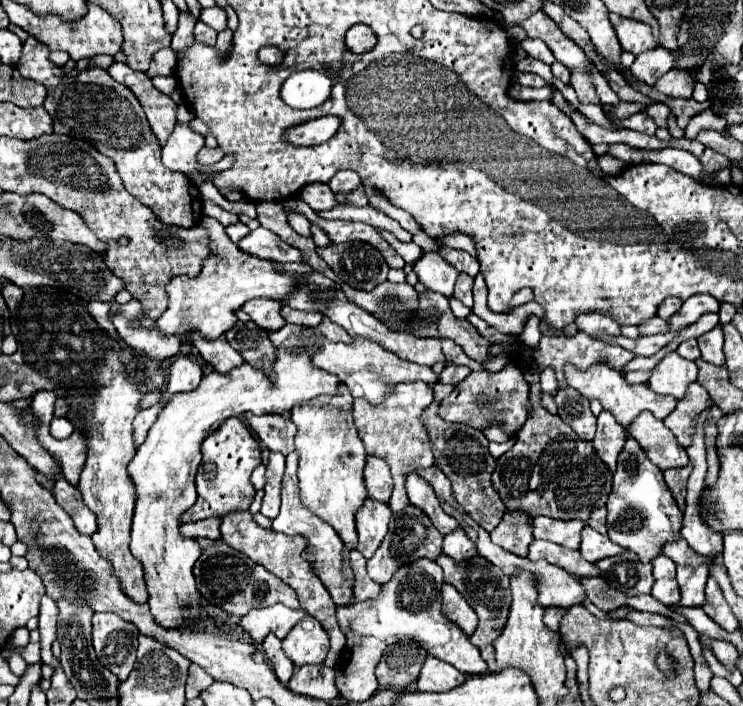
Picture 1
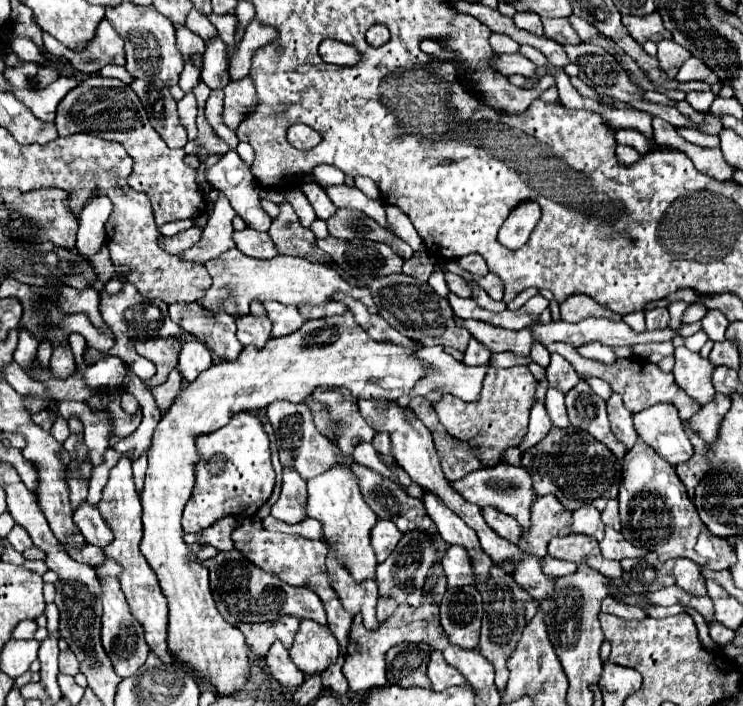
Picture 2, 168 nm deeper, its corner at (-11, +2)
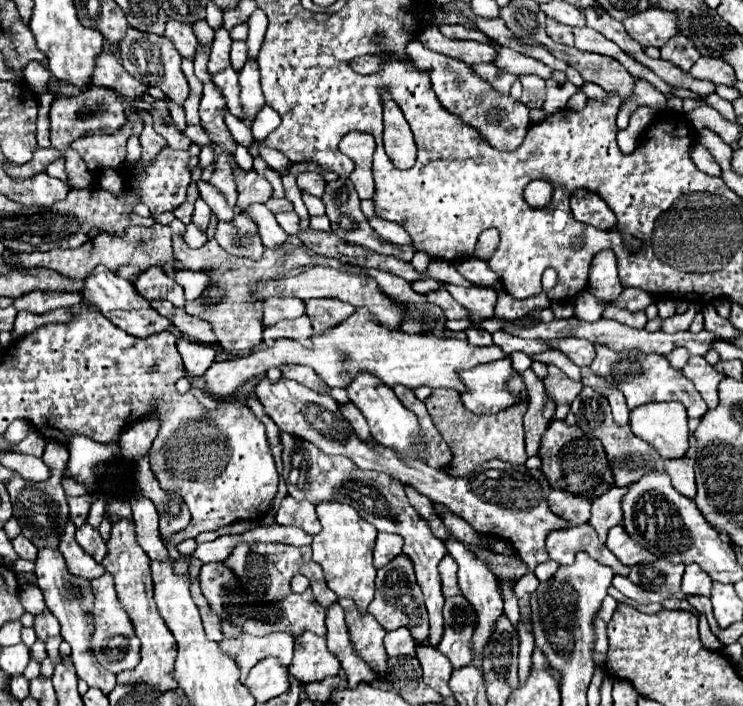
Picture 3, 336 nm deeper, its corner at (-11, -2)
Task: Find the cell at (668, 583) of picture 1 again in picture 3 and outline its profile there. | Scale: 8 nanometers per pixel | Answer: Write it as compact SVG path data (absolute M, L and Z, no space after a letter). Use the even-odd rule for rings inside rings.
M687 565L683 575L683 593L687 595L705 595L711 593L711 577L699 565Z

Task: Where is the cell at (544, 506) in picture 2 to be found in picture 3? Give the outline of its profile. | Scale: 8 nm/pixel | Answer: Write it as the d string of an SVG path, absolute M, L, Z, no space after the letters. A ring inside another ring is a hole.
M553 489L549 493L549 505L553 513L559 513L569 521L569 527L587 523L591 517L591 501L593 495L573 495L563 489Z

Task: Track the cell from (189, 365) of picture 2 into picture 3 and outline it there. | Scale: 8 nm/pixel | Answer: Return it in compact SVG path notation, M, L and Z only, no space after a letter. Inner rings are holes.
M183 337L177 339L177 349L179 349L179 355L183 357L183 363L189 375L203 375L205 369L215 359L215 349L211 345L195 343Z

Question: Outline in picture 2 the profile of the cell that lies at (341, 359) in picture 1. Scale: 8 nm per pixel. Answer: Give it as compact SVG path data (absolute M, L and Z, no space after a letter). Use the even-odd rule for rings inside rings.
M423 347L415 353L415 357L427 363L427 375L415 383L415 387L411 389L409 395L395 399L397 405L407 407L413 397L427 395L429 391L435 391L435 389L439 389L443 393L451 393L463 401L477 401L479 399L479 389L481 389L481 381L483 381L485 373L487 373L487 365L485 367L467 367L461 361L455 361L449 353L445 353L443 347Z

